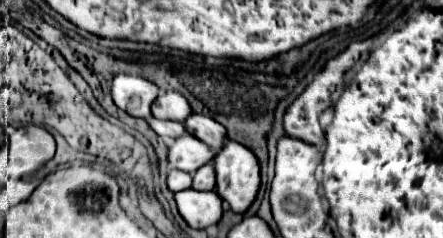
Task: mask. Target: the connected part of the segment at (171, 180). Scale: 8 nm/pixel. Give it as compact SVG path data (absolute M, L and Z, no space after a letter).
M172 169L170 175L168 175L168 187L170 187L172 191L184 191L184 189L190 189L190 187L192 187L192 175L186 173L186 171Z

